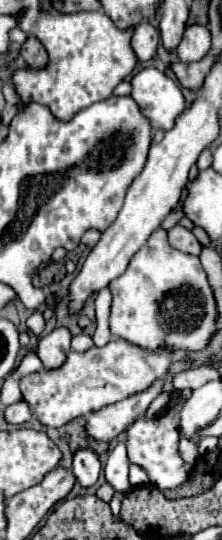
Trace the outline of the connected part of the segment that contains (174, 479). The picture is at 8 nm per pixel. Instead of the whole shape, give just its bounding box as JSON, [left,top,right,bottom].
[125,395,189,491]

